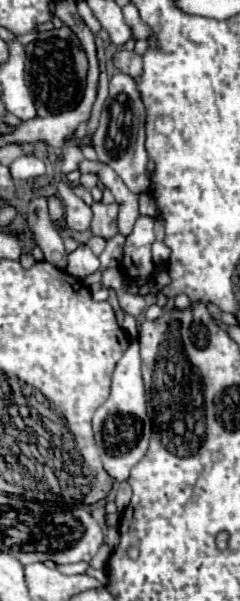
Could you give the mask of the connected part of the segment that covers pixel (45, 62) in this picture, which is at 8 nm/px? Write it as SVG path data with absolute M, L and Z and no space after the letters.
M67 26L43 32L39 34L37 40L27 44L25 80L29 82L29 90L37 106L37 116L51 116L77 108L85 92L85 78L87 78L87 56L77 36Z

